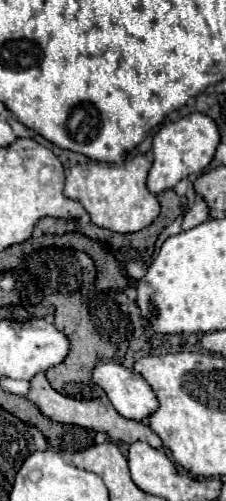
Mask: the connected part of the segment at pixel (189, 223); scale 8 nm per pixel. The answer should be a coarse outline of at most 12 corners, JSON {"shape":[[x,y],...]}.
{"shape":[[204,199],[184,215],[182,229],[192,229],[210,219]]}

